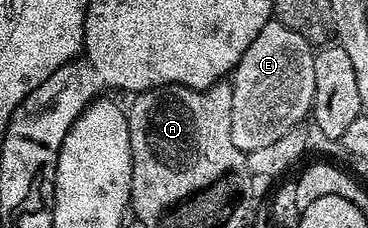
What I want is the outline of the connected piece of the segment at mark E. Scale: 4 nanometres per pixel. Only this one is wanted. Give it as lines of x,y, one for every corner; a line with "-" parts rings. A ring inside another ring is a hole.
270,20
262,31
258,31
254,43
246,47
242,59
231,74
232,82
232,118
230,119
230,139
234,139
234,147
245,154
257,147
267,147
270,143
282,139
292,129
301,128
311,114
314,103
314,59
316,54
312,42
302,39
298,31
290,31
278,20

